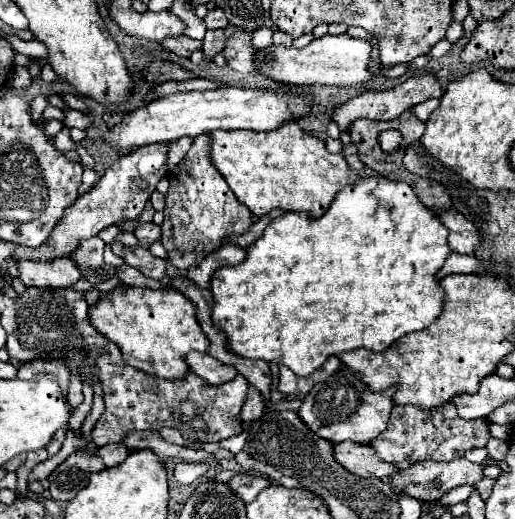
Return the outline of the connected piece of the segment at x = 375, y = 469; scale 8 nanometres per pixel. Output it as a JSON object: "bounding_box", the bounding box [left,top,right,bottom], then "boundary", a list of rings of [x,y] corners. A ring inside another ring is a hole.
{"bounding_box":[335,441,397,477],"boundary":[[[343,441],[335,445],[335,459],[351,473],[359,477],[391,477],[397,471],[395,465],[379,461],[371,445],[355,445],[353,441]]]}

